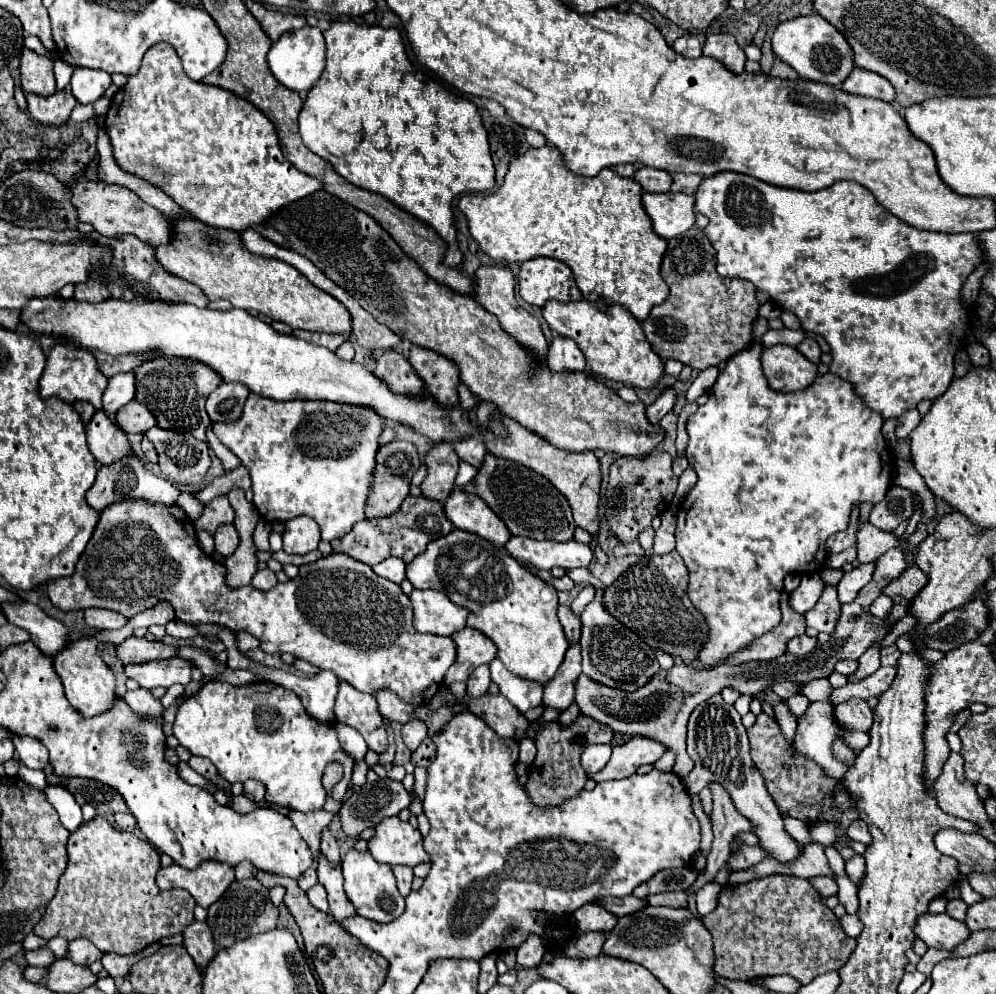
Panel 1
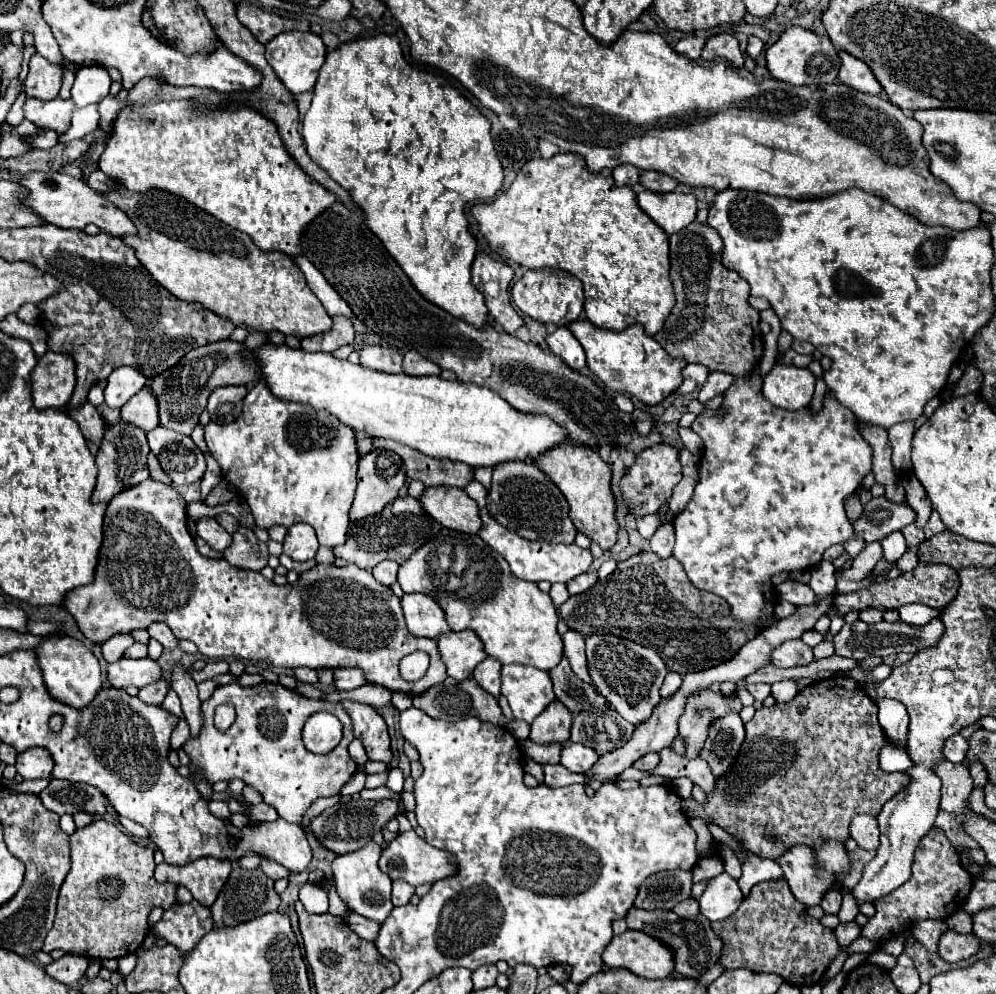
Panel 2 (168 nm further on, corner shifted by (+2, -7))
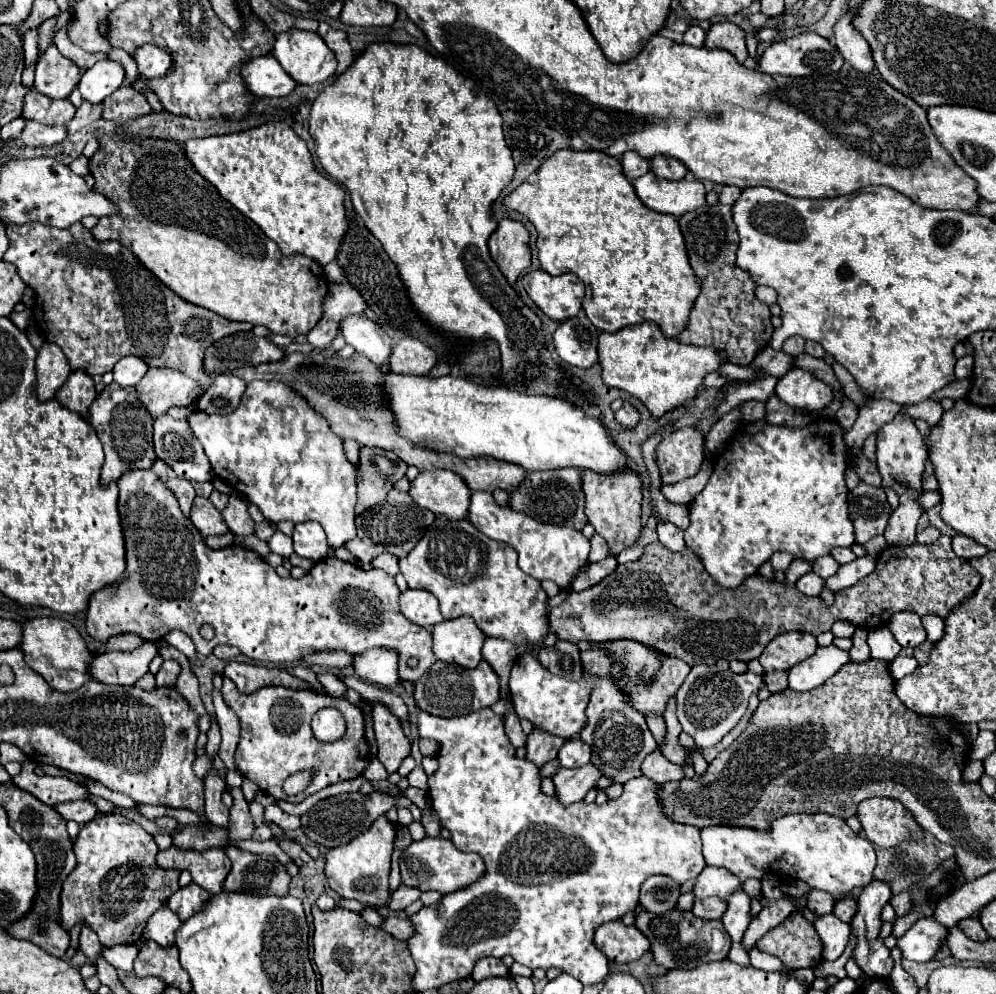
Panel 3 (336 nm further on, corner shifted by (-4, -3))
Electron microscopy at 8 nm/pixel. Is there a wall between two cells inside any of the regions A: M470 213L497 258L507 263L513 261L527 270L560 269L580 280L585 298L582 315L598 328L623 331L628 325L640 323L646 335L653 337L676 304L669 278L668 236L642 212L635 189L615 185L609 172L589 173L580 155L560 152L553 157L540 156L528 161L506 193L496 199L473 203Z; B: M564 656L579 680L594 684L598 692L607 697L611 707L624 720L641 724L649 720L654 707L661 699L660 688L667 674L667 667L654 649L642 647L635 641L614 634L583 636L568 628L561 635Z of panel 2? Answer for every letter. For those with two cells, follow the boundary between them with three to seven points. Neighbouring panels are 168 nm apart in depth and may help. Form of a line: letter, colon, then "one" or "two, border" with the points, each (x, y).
A: one
B: two, border (584, 636), (586, 667), (590, 680), (593, 683)

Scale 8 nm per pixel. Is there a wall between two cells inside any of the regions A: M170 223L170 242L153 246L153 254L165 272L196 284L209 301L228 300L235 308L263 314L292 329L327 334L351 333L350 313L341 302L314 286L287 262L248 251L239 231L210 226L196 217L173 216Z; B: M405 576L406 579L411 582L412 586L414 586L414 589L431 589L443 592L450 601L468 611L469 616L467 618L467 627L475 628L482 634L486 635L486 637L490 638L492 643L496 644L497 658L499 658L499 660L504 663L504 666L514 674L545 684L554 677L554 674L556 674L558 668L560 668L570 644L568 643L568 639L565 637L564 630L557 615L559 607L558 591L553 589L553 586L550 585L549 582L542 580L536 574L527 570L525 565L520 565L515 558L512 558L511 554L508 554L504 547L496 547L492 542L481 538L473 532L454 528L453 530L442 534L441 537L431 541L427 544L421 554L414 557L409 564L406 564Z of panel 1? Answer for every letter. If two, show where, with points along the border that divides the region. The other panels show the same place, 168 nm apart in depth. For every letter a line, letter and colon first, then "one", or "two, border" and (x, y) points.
A: one
B: one

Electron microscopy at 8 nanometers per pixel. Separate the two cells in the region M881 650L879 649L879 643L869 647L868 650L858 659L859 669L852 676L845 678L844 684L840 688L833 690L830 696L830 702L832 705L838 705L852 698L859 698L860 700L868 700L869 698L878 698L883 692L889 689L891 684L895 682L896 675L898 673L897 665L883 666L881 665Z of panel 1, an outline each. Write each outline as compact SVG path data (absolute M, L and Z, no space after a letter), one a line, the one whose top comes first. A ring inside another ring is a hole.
M879 643L869 647L868 650L858 659L859 669L852 676L847 676L845 682L857 682L865 676L869 676L873 671L878 670L881 665L881 650L879 649Z
M880 665L880 668L869 676L865 676L857 682L844 682L840 688L833 690L830 702L832 705L838 705L852 698L860 700L868 700L874 696L878 698L895 682L897 673L897 665Z

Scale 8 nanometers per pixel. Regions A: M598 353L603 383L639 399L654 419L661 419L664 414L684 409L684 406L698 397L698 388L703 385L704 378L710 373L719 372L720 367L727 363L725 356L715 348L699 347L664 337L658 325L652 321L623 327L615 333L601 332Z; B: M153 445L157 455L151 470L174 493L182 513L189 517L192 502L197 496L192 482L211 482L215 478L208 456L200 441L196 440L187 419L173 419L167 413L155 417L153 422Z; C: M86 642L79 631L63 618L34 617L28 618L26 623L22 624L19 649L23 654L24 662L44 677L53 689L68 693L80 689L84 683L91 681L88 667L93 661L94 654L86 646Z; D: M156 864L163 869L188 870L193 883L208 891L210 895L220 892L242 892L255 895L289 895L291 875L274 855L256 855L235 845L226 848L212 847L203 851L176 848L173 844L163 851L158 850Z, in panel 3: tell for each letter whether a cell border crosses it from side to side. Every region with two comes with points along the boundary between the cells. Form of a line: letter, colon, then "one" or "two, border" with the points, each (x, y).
A: one
B: two, border (157, 458), (161, 458), (179, 476), (187, 478), (191, 482)
C: one
D: two, border (225, 848), (224, 851), (230, 862), (230, 868), (222, 884), (223, 891)

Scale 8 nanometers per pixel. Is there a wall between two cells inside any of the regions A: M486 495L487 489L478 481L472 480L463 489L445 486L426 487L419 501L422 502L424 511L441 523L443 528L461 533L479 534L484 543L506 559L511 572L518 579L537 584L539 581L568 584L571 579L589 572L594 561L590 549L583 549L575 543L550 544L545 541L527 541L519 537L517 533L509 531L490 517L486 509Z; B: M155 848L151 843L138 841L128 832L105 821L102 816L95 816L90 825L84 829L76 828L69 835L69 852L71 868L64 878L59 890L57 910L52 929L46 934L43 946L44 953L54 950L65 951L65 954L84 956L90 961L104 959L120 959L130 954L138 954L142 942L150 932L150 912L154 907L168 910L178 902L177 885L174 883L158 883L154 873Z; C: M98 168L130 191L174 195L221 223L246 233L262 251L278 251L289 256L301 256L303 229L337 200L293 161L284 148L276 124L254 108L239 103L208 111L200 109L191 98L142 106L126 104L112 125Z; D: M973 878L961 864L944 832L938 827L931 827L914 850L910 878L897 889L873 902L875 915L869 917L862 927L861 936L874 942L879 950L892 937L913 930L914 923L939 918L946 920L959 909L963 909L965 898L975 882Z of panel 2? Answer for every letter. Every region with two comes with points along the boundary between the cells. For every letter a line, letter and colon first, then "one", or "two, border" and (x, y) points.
A: two, border (463, 489), (478, 505), (482, 521), (479, 533)
B: one
C: one
D: one

